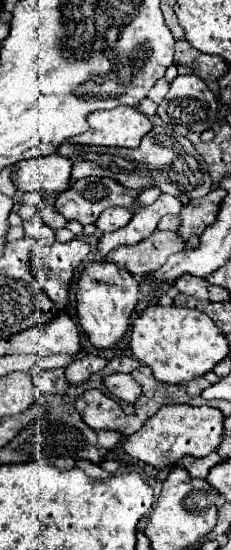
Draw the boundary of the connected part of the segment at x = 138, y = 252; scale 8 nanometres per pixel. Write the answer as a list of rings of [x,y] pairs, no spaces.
[[[154,230],[148,238],[144,238],[134,246],[118,246],[110,250],[106,254],[106,260],[126,268],[136,278],[142,278],[144,274],[158,270],[170,254],[190,246],[198,246],[196,236],[182,240],[172,230]]]

